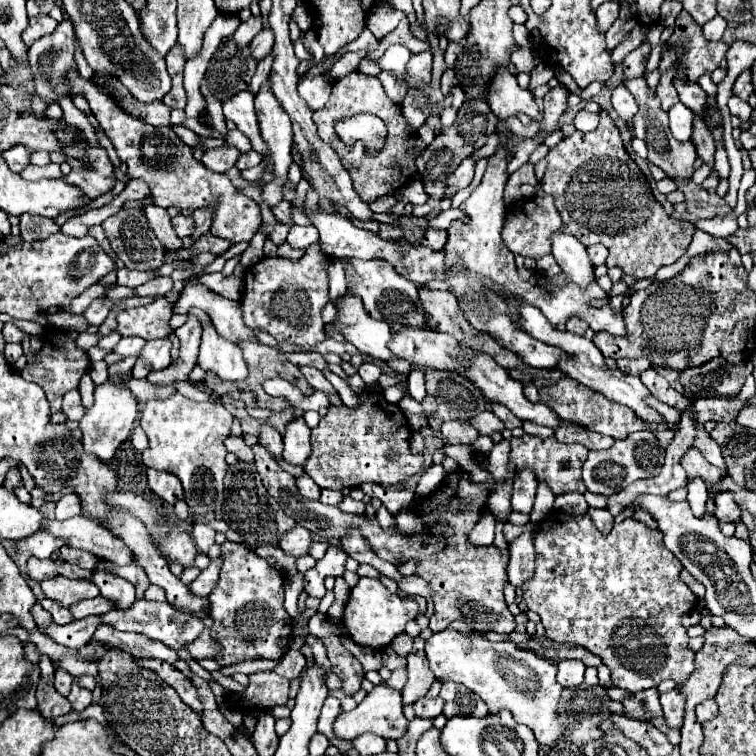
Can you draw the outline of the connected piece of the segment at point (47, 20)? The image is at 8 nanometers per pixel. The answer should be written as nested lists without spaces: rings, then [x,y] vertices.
[[[39,14],[35,18],[29,18],[29,26],[21,34],[21,38],[25,40],[27,46],[31,46],[35,40],[51,34],[55,28],[57,28],[57,20],[53,20],[49,14]]]

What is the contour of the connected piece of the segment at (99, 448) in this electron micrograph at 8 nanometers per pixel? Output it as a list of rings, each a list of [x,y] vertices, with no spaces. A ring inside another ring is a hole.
[[[113,376],[105,384],[97,386],[93,408],[89,408],[85,412],[85,416],[79,420],[79,428],[83,434],[81,442],[83,442],[85,452],[97,456],[101,462],[107,462],[113,458],[119,444],[131,434],[133,422],[137,418],[137,400],[133,398],[133,394],[127,388],[121,388],[119,382],[121,382],[121,378]]]

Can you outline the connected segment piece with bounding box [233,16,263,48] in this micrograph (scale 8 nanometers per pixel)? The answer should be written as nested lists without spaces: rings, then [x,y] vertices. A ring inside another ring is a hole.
[[[249,18],[247,22],[241,22],[241,26],[235,30],[233,34],[233,40],[237,44],[237,48],[245,48],[251,44],[251,40],[255,38],[255,34],[261,30],[261,18]]]

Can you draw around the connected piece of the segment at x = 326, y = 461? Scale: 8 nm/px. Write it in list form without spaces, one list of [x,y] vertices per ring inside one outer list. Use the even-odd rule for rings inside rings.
[[[361,392],[359,408],[331,406],[327,416],[321,418],[319,426],[311,432],[313,452],[303,468],[319,488],[329,490],[355,488],[363,482],[399,484],[425,472],[423,456],[409,452],[409,438],[409,424],[397,404],[389,404],[383,396],[377,396],[377,392]]]

